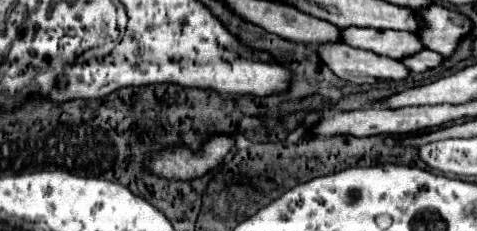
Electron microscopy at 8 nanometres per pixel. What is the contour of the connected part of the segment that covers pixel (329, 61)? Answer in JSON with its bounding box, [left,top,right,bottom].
[319,44,407,84]

